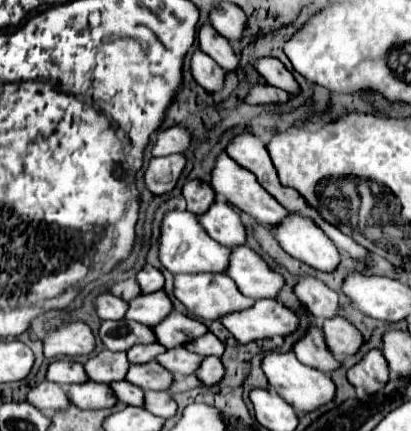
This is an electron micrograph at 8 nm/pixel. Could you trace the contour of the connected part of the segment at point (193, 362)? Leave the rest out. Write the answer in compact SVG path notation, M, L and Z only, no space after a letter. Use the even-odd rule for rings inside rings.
M176 347L156 357L156 361L174 375L194 375L200 369L202 357L198 357L196 353L188 353L188 349L184 347Z

